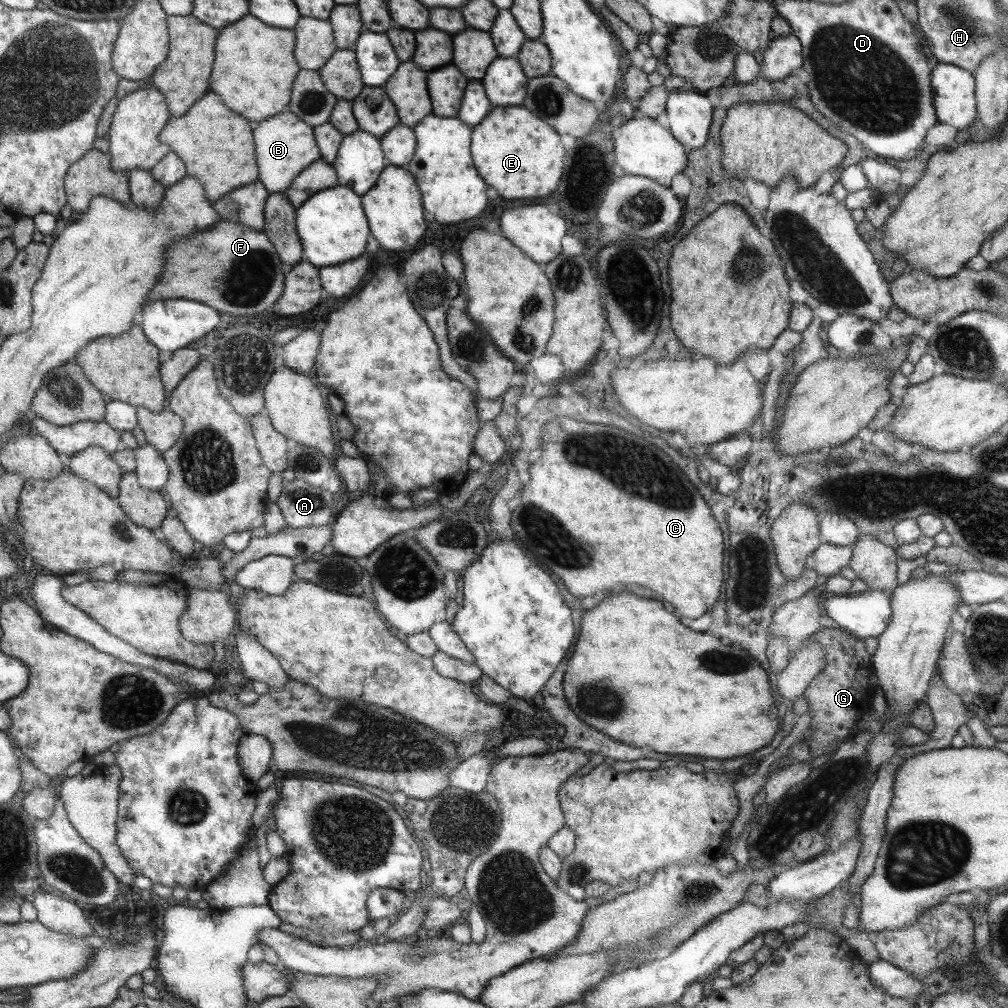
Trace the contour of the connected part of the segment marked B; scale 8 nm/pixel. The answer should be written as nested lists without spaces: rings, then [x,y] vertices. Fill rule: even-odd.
[[[287,110],[285,114],[277,114],[256,123],[254,128],[253,142],[256,145],[257,166],[260,166],[258,181],[264,183],[264,189],[269,194],[287,190],[303,169],[320,158],[314,127]]]

